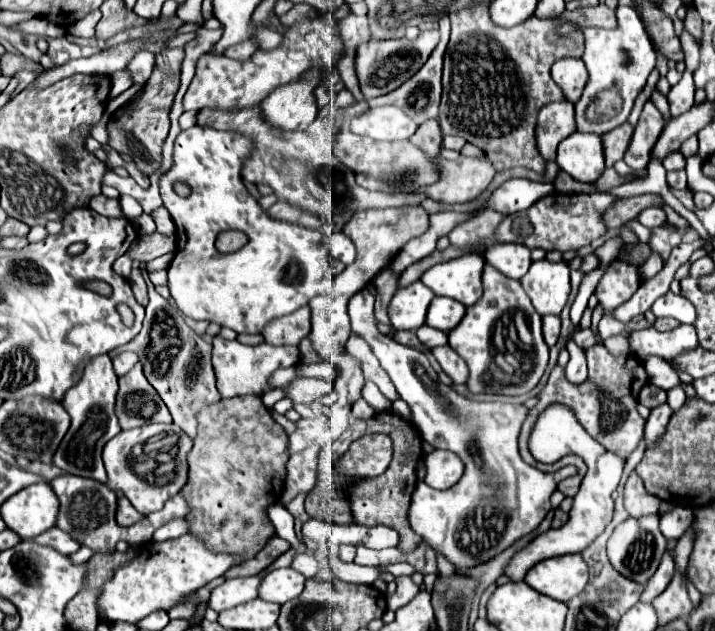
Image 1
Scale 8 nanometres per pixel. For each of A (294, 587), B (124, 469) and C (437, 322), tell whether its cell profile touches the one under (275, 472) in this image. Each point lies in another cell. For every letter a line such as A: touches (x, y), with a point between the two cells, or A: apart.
A: apart
B: touches (188, 467)
C: apart

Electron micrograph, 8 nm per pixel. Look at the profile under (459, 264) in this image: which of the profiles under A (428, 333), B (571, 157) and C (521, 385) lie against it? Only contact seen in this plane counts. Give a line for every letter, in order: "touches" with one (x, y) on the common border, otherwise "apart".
A: apart
B: apart
C: touches (482, 287)

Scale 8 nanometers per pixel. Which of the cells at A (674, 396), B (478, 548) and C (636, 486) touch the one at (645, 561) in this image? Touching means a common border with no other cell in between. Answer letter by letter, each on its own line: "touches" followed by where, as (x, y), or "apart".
A: apart
B: apart
C: touches (643, 515)

